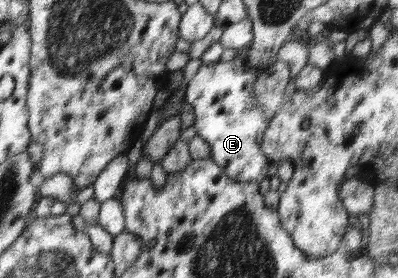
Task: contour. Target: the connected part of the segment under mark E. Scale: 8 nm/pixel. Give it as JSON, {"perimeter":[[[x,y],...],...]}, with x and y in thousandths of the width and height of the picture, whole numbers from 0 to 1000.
{"perimeter":[[[621,176],[578,223],[508,234],[477,288],[465,327],[465,367],[485,396],[495,489],[528,525],[528,568],[545,583],[578,640],[598,655],[658,655],[673,612],[673,568],[661,550],[661,511],[688,410],[666,410],[641,353],[638,302],[663,252],[623,241]]]}

